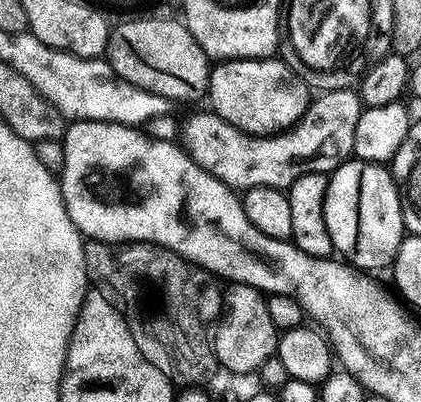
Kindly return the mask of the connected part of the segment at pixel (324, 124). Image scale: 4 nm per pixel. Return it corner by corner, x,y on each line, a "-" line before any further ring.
339,87
324,95
316,94
308,103
307,112
294,125
276,135
247,135
241,129
229,125
220,115
207,113
204,119
191,119
187,124
182,124
181,143
193,162
236,192
242,193
251,187
286,189
293,185
293,181
297,181
297,177
305,177
305,173
327,175
352,158
353,136
363,109
363,100
360,99
358,90
351,88
350,91
347,87

